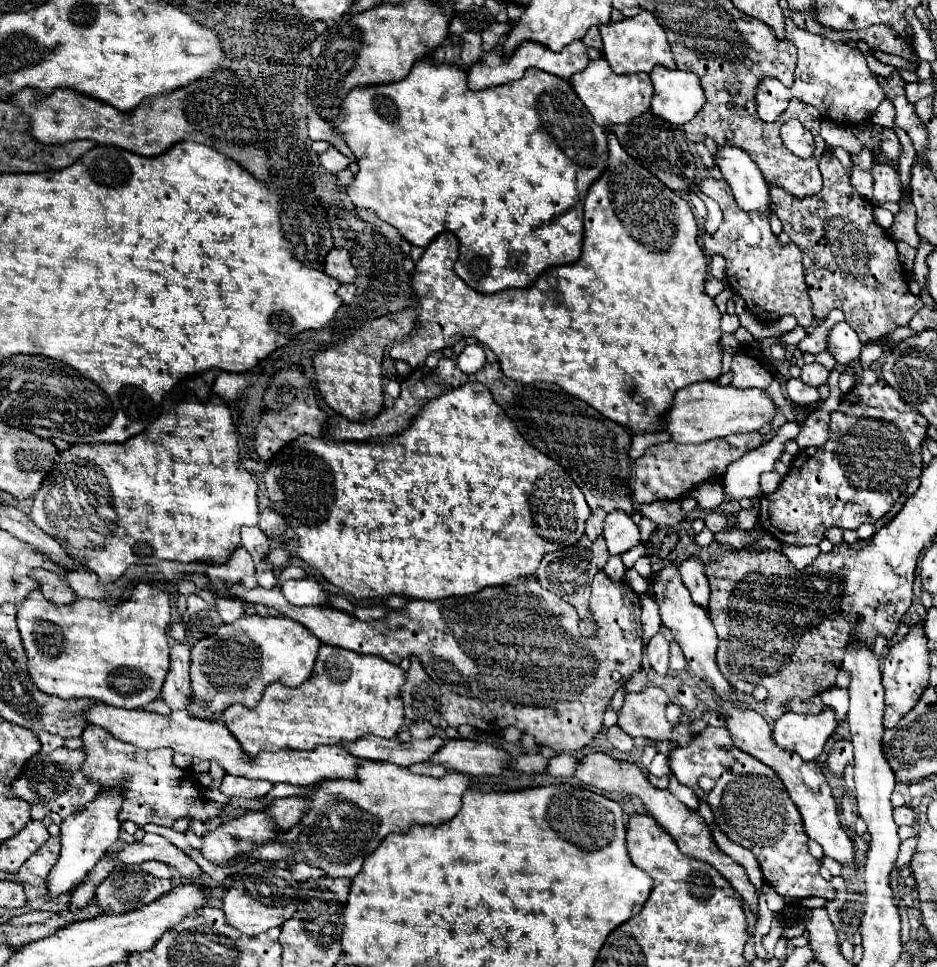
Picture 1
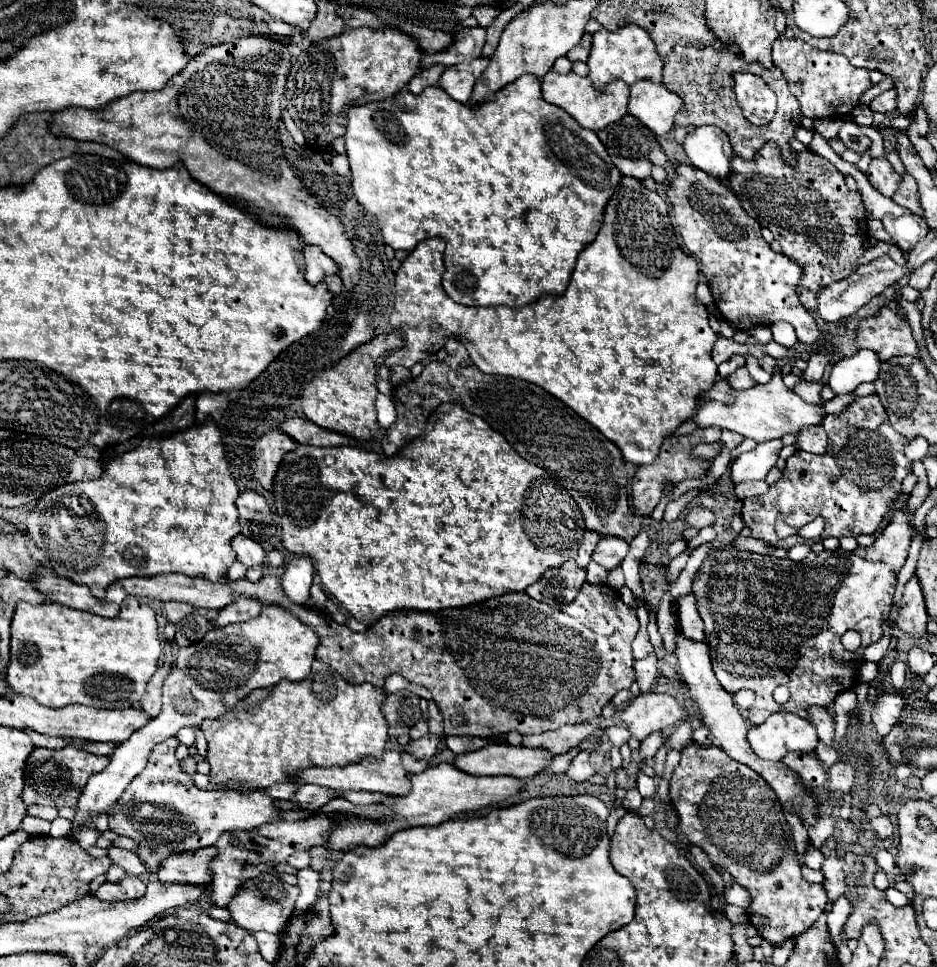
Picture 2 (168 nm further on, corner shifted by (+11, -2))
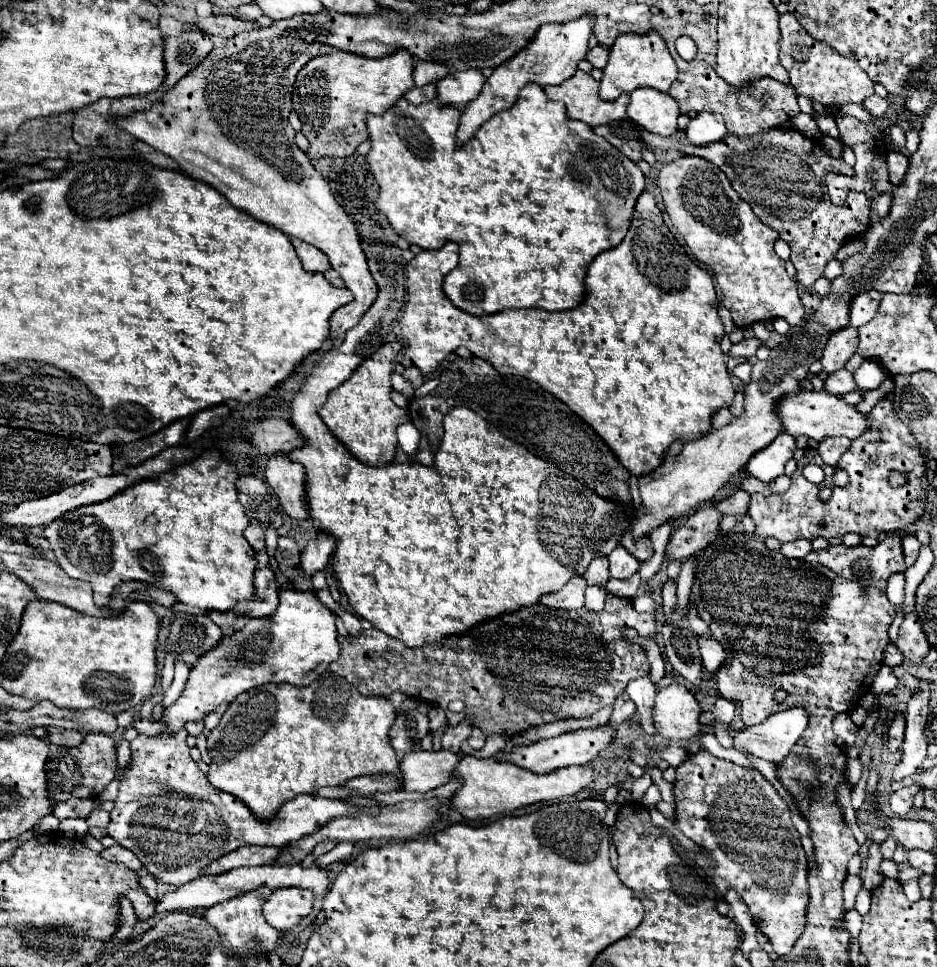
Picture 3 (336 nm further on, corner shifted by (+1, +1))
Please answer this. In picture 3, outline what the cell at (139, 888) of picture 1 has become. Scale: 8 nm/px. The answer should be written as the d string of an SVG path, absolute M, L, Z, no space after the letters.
M128 891L126 893L126 899L130 899L132 901L132 905L134 905L134 909L136 909L136 915L140 917L140 919L148 919L148 917L152 917L154 915L154 899L146 893L146 891Z

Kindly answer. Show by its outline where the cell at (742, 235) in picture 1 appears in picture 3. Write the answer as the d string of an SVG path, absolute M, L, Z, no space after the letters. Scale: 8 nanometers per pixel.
M680 157L660 169L658 187L666 213L692 255L714 271L722 305L732 313L736 327L744 329L752 323L778 317L786 319L792 327L804 325L806 311L800 303L796 281L788 277L784 261L774 251L778 233L758 221L746 201L732 199L736 191L724 171L702 157Z

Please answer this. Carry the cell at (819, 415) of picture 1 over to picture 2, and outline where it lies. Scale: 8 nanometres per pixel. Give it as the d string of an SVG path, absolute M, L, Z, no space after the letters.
M806 428L806 432L802 432L802 436L798 436L796 448L804 450L804 452L812 452L812 454L826 454L828 436L826 436L824 428Z

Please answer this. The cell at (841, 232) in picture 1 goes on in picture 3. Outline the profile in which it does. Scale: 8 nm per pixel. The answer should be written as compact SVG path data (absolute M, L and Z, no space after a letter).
M774 129L762 135L754 135L752 139L742 139L736 135L728 135L724 141L696 147L696 145L678 145L672 139L664 139L660 135L652 135L642 131L642 141L650 149L670 149L676 145L682 153L704 157L718 165L732 187L744 201L752 205L752 211L760 221L776 229L782 237L782 231L796 231L794 215L804 215L804 283L802 287L812 289L814 283L824 277L824 269L830 259L834 259L836 251L854 237L855 233L865 231L870 223L870 199L860 191L850 191L848 199L842 205L834 205L828 199L828 189L824 189L824 177L828 173L846 173L852 177L852 167L844 163L842 157L828 155L818 143L802 137L798 131Z

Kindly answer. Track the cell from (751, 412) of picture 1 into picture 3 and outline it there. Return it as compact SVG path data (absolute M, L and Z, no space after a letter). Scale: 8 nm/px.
M800 389L796 393L786 393L776 403L776 415L782 423L782 431L792 435L794 439L800 435L806 435L816 441L822 441L824 437L836 437L836 435L856 439L860 433L864 433L870 427L870 421L860 411L856 411L856 407L844 403L838 395L830 395L826 391Z

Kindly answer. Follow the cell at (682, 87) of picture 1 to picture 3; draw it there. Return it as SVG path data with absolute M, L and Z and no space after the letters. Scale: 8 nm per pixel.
M640 87L630 93L628 117L650 133L672 137L678 131L676 119L680 117L680 105L668 93Z

